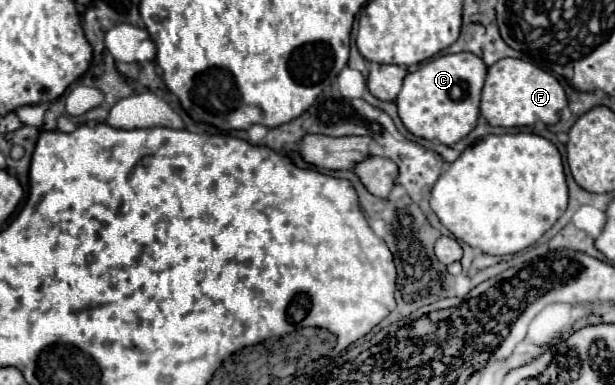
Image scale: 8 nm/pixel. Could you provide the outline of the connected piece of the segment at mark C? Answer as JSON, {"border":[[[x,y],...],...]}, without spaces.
{"border":[[[473,53],[439,55],[407,73],[403,87],[395,99],[403,125],[417,137],[439,141],[445,145],[457,143],[473,131],[479,119],[479,95],[485,81],[487,65]]]}

